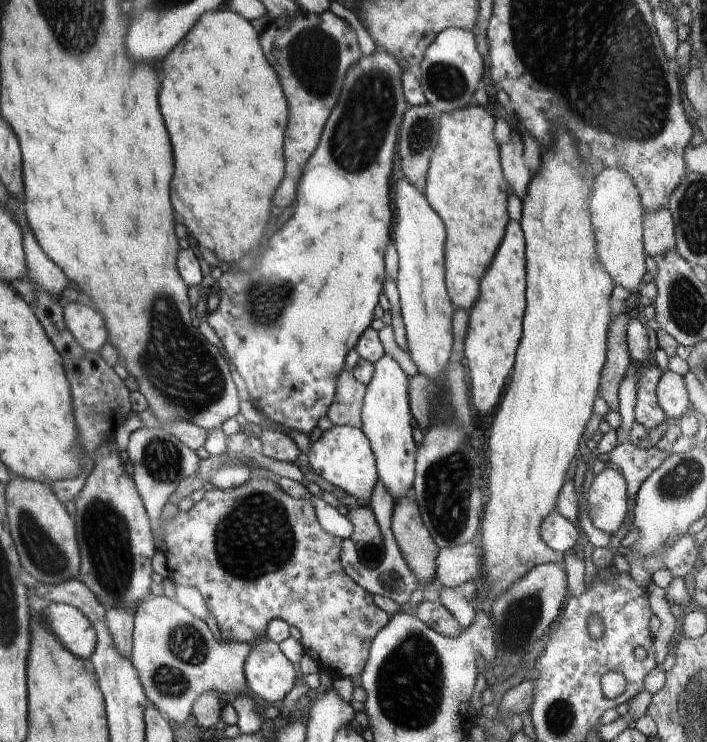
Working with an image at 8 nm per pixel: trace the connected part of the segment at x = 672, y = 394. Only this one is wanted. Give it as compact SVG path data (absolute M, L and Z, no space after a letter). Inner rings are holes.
M670 370L664 372L660 377L657 399L669 423L672 423L674 418L685 416L691 411L684 377Z

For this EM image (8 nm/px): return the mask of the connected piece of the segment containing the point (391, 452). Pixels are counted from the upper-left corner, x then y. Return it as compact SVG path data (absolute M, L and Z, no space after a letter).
M388 354L374 364L374 376L366 386L364 402L362 404L363 432L374 449L375 460L378 462L379 482L397 501L410 493L410 486L414 480L414 462L416 458L416 444L412 440L412 420L408 406L408 377L392 360Z

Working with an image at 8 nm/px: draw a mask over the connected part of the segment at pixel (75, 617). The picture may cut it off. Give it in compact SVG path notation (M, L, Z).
M51 603L41 610L48 628L63 645L82 660L90 659L98 645L98 634L87 615L66 603Z

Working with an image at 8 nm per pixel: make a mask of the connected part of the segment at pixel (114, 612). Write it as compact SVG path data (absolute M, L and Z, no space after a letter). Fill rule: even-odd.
M135 608L107 609L107 626L115 640L116 649L130 658L133 644Z

